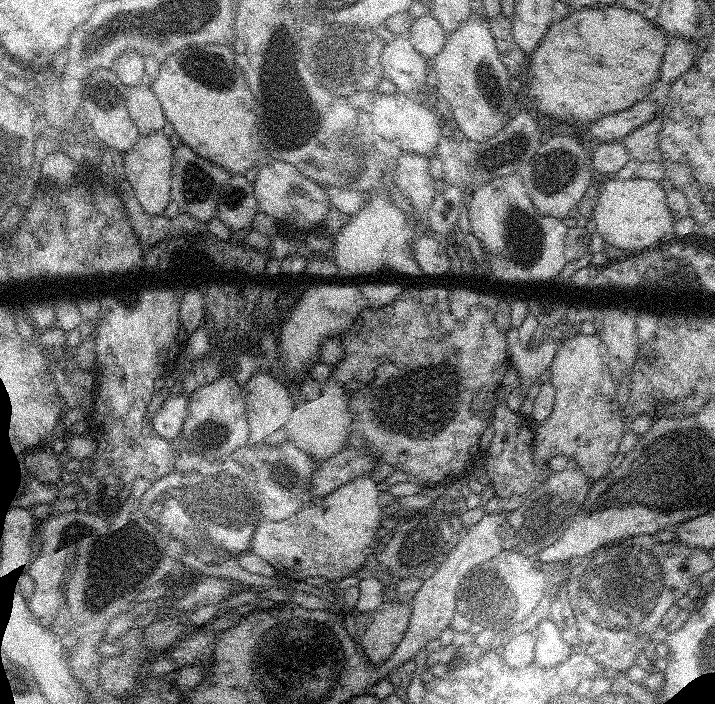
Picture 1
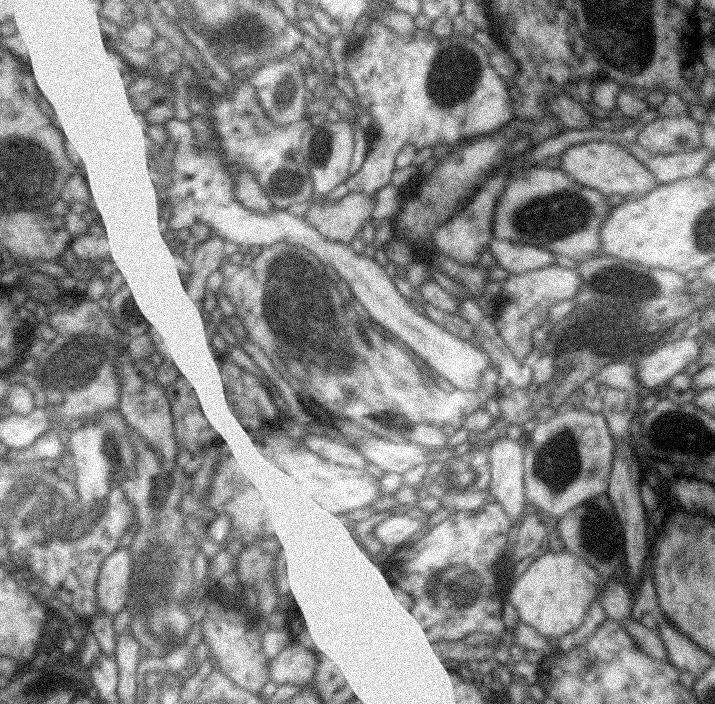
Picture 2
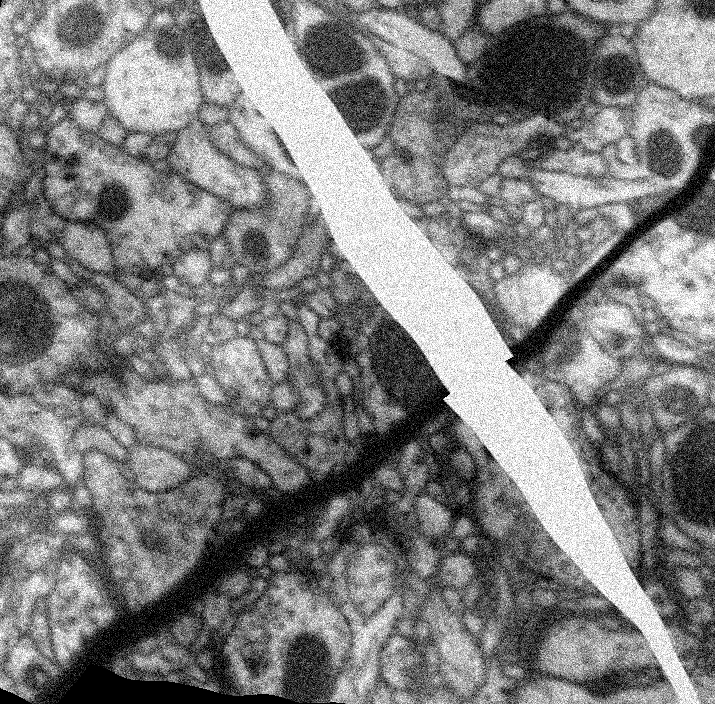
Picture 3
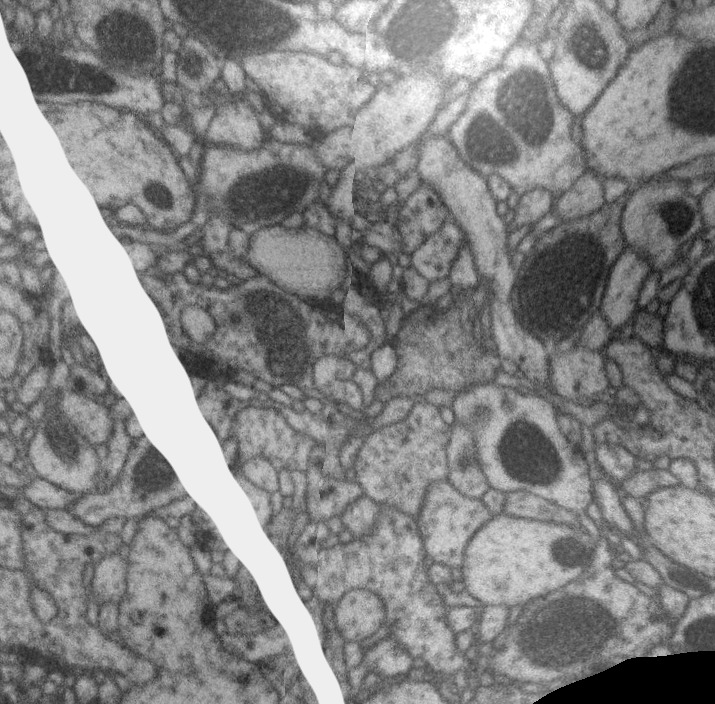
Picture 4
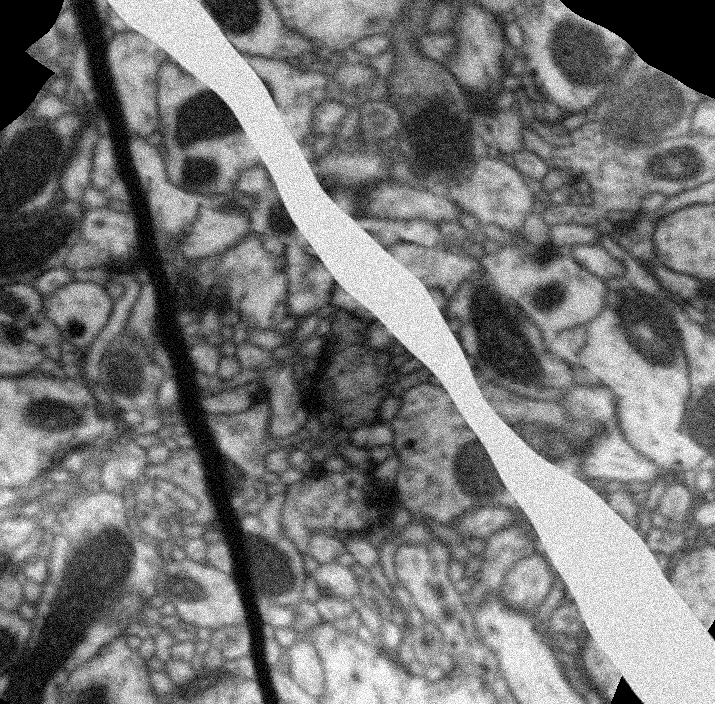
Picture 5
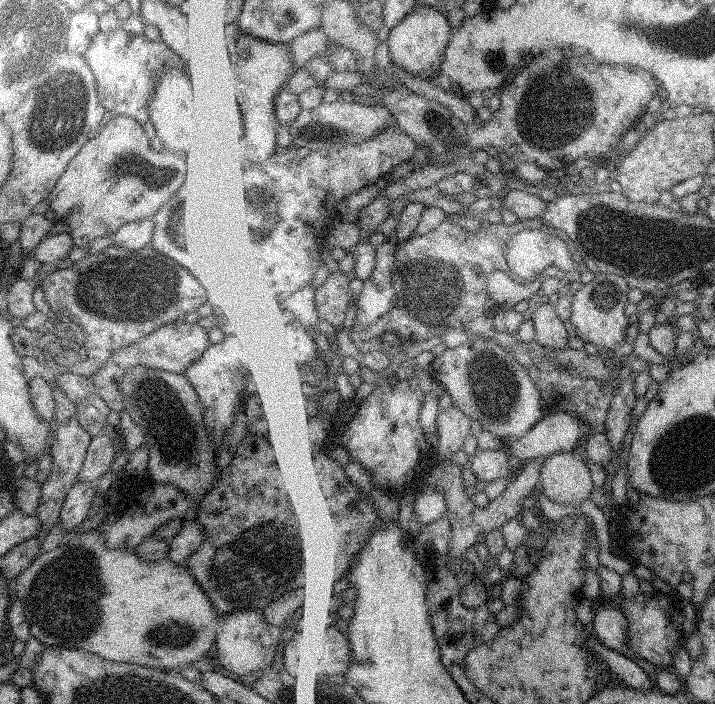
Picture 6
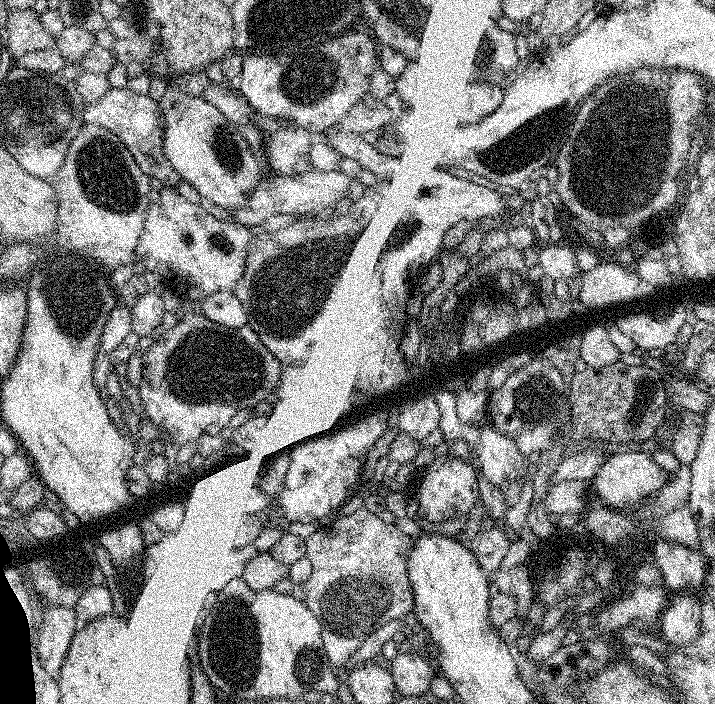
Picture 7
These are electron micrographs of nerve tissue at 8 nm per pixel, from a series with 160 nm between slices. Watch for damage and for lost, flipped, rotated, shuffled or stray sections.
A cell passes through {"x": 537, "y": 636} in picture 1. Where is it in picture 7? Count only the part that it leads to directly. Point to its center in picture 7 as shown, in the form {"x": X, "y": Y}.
{"x": 581, "y": 465}

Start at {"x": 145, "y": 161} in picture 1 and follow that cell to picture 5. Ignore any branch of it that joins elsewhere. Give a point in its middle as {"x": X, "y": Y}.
{"x": 234, "y": 1}

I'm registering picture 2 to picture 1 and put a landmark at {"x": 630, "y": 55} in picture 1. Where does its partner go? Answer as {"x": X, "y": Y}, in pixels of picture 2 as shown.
{"x": 703, "y": 620}

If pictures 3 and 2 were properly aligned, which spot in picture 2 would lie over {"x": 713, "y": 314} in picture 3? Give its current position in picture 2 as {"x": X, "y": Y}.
{"x": 375, "y": 46}

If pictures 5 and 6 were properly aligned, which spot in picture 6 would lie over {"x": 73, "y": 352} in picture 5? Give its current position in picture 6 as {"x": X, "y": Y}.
{"x": 465, "y": 92}

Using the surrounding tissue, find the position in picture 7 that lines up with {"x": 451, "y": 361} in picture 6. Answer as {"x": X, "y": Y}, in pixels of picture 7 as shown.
{"x": 505, "y": 402}

